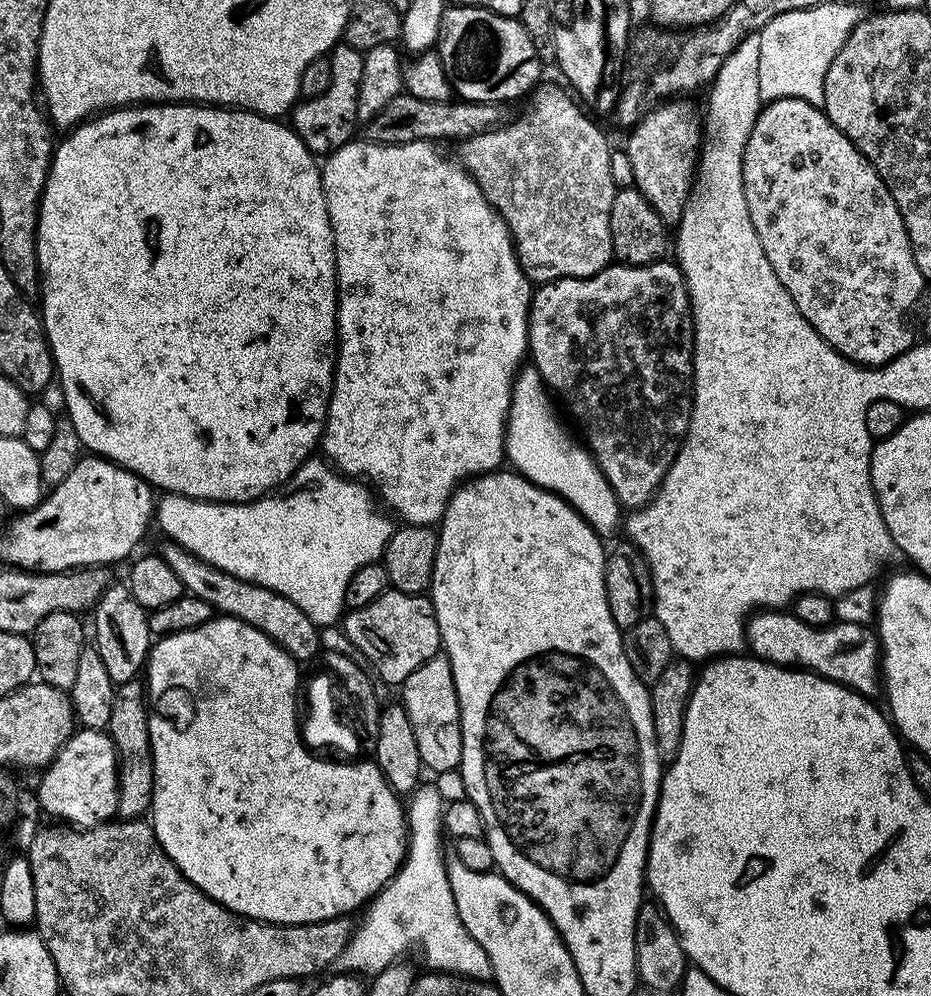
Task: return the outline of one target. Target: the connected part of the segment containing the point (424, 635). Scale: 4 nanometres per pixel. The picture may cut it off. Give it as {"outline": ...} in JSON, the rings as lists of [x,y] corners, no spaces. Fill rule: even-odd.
{"outline":[[[395,590],[383,592],[378,598],[374,598],[374,602],[351,609],[343,617],[342,629],[344,636],[353,643],[354,648],[369,660],[371,671],[389,686],[403,685],[404,680],[410,678],[410,674],[414,674],[418,666],[422,666],[422,662],[437,656],[442,648],[434,606],[431,599],[424,594],[415,596]]]}

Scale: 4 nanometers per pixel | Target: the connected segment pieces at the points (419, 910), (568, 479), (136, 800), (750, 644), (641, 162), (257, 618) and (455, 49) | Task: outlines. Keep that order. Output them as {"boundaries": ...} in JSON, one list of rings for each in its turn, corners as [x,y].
{"boundaries":[[[[439,799],[416,800],[406,812],[408,822],[408,851],[396,877],[388,886],[367,905],[363,913],[362,924],[357,925],[351,939],[336,959],[335,969],[344,974],[358,974],[373,976],[382,969],[389,968],[397,958],[404,958],[411,948],[421,948],[424,951],[424,960],[429,969],[437,972],[446,972],[458,976],[466,976],[470,980],[488,980],[492,975],[492,967],[486,958],[486,950],[470,938],[466,926],[462,926],[462,918],[458,918],[458,906],[454,906],[454,894],[450,894],[450,878],[446,878],[444,857],[446,849],[440,845],[442,837],[442,804]]],[[[535,366],[521,367],[516,383],[512,385],[508,427],[504,429],[507,463],[530,483],[567,500],[569,506],[580,513],[597,536],[607,538],[622,524],[622,509],[618,498],[614,490],[610,490],[610,482],[606,482],[606,478],[600,473],[592,453],[583,443],[578,442],[575,435],[572,437],[568,433],[568,428],[560,421],[551,399],[553,400],[550,389]]],[[[139,679],[119,685],[114,694],[114,710],[110,710],[110,722],[106,729],[112,737],[116,754],[120,757],[120,787],[118,788],[117,813],[123,819],[135,820],[143,817],[152,807],[152,750],[149,748],[148,706],[146,688]]],[[[757,610],[746,620],[746,648],[755,659],[765,660],[767,664],[779,664],[782,668],[795,668],[815,672],[850,688],[861,696],[875,697],[882,688],[882,673],[880,670],[880,645],[875,631],[869,630],[863,624],[842,624],[833,622],[825,628],[806,626],[806,622],[798,622],[798,618],[788,610]]],[[[668,98],[656,109],[645,111],[628,136],[626,151],[630,166],[634,166],[634,187],[658,210],[669,226],[679,225],[688,204],[698,172],[700,142],[700,112],[688,98]]],[[[164,542],[161,548],[158,548],[158,555],[178,574],[182,582],[185,593],[190,596],[202,598],[202,602],[210,602],[210,606],[217,612],[226,616],[233,616],[266,634],[286,654],[290,654],[292,659],[297,662],[303,662],[311,658],[315,652],[321,651],[320,628],[290,598],[270,590],[266,586],[258,586],[246,582],[242,578],[234,578],[234,574],[226,574],[218,571],[214,566],[202,562],[194,554],[190,554],[180,544]]],[[[445,7],[438,51],[444,72],[448,76],[448,81],[452,83],[452,91],[460,100],[471,100],[474,104],[503,105],[504,100],[516,100],[528,91],[529,95],[541,83],[542,61],[534,50],[534,42],[530,42],[530,34],[526,34],[519,19],[499,16],[489,8]]]]}

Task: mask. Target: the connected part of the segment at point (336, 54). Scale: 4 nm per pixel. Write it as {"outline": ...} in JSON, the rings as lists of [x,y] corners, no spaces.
{"outline":[[[341,42],[332,49],[330,59],[332,85],[320,96],[309,100],[301,99],[290,112],[292,131],[298,133],[304,145],[320,158],[337,152],[343,144],[349,143],[355,137],[352,136],[355,132],[358,132],[358,88],[362,86],[364,53]]]}

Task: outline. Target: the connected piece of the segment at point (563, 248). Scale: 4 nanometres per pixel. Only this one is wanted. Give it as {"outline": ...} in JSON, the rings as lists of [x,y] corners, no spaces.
{"outline":[[[540,86],[535,89],[536,101],[533,102],[532,109],[525,116],[518,117],[513,124],[505,123],[503,126],[494,126],[489,132],[469,137],[459,145],[461,148],[460,153],[458,153],[460,163],[476,179],[482,194],[490,202],[490,206],[506,222],[506,226],[512,235],[512,242],[516,246],[516,257],[520,260],[521,270],[524,271],[529,280],[537,285],[549,284],[551,280],[585,280],[588,276],[598,274],[613,263],[612,239],[610,238],[610,206],[614,202],[614,194],[617,189],[614,178],[610,178],[612,152],[610,147],[608,148],[608,140],[604,137],[603,130],[583,112],[585,109],[571,95],[568,95],[569,97],[564,96],[564,92],[560,88],[544,87]]]}

